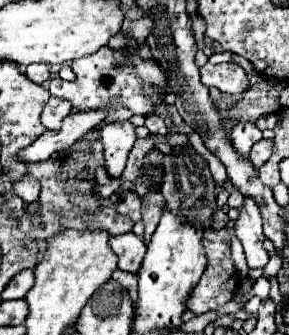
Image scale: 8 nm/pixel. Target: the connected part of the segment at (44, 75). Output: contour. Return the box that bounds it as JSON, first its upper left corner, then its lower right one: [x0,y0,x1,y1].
[26,65,50,85]

